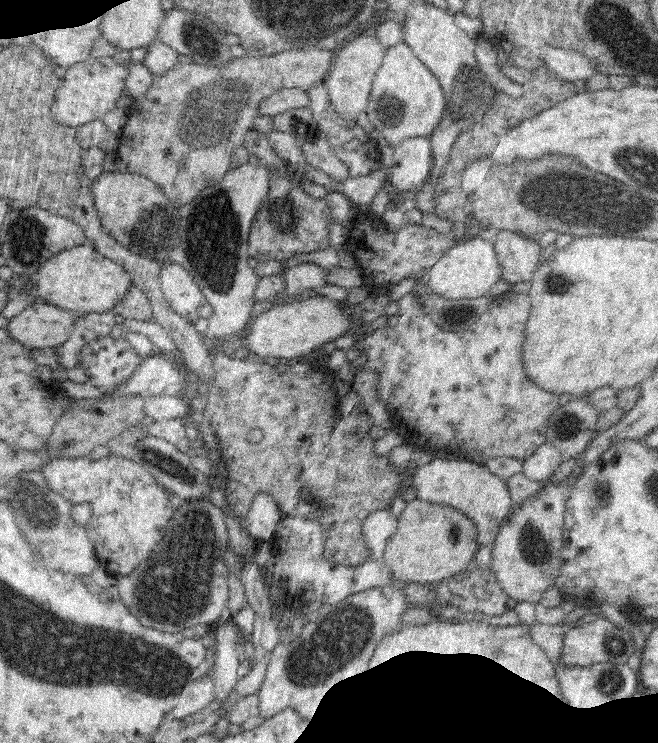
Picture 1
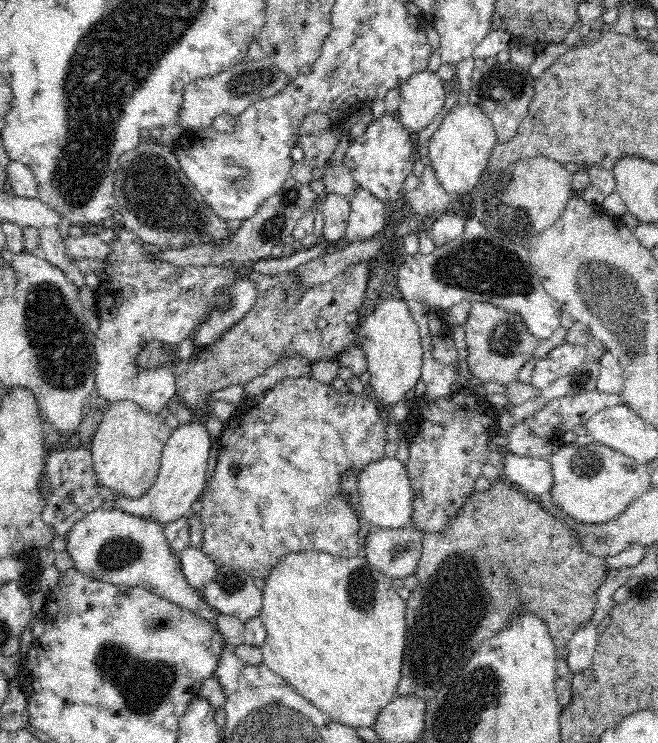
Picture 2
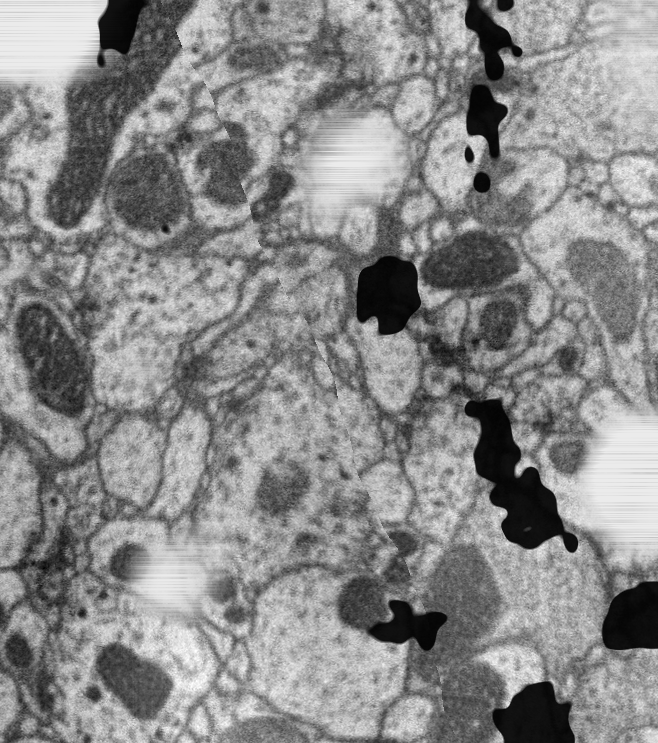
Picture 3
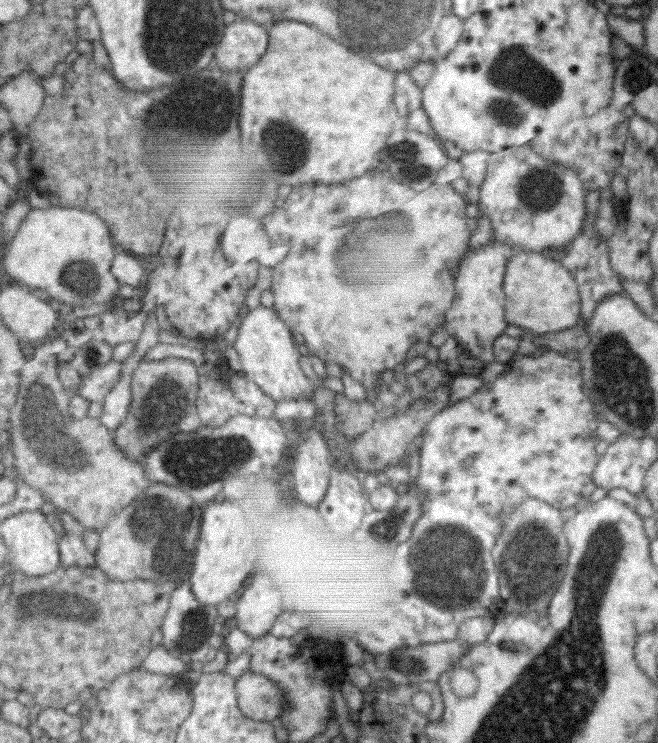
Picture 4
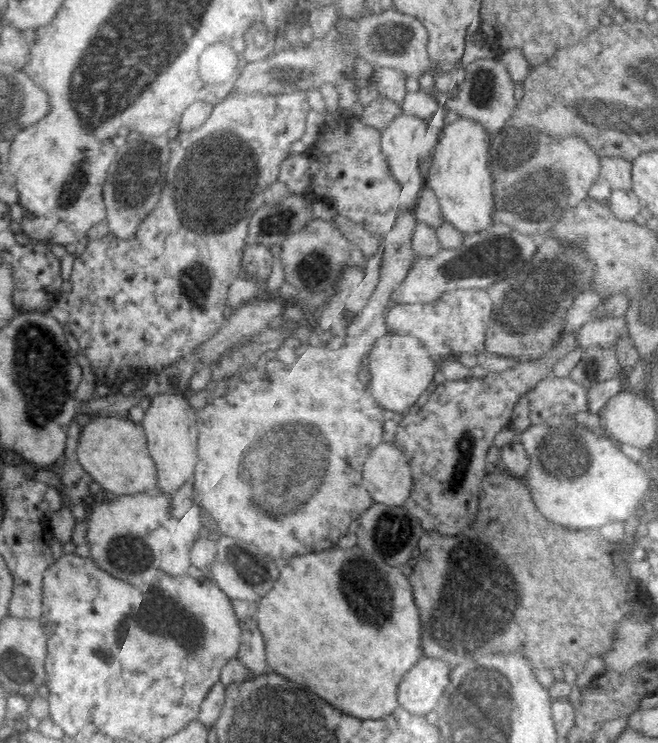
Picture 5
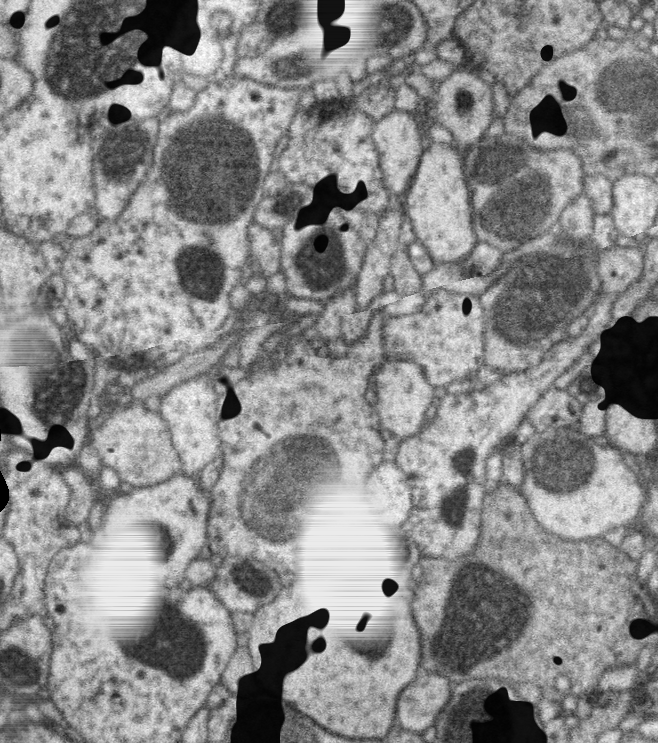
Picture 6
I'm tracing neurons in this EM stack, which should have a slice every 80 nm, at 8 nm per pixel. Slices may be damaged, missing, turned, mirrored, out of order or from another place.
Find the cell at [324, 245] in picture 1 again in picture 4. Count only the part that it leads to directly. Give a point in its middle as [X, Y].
[162, 391]

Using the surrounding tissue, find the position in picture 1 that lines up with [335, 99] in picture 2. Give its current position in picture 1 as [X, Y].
[46, 412]

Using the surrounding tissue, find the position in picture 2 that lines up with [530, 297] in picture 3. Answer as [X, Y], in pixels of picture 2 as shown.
[539, 314]

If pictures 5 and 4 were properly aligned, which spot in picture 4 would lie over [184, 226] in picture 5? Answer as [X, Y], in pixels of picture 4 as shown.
[474, 524]

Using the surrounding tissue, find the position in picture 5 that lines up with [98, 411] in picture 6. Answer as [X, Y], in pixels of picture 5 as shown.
[79, 420]

